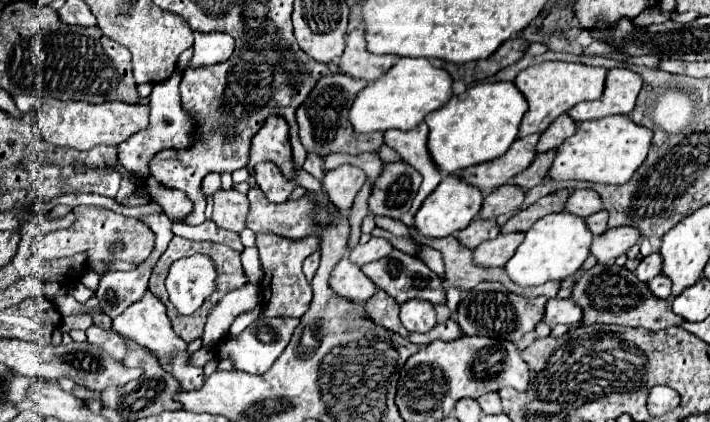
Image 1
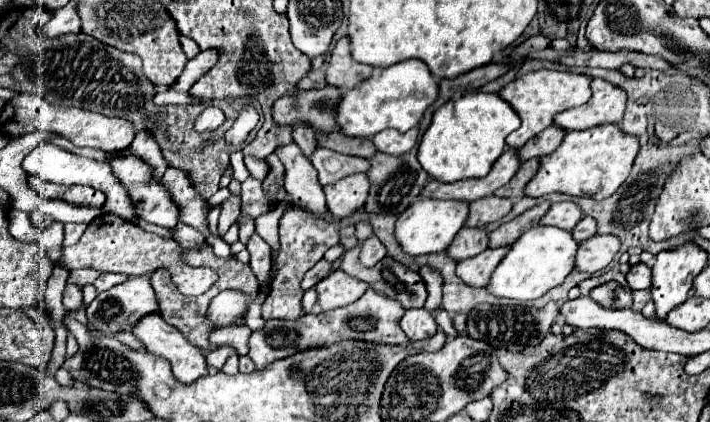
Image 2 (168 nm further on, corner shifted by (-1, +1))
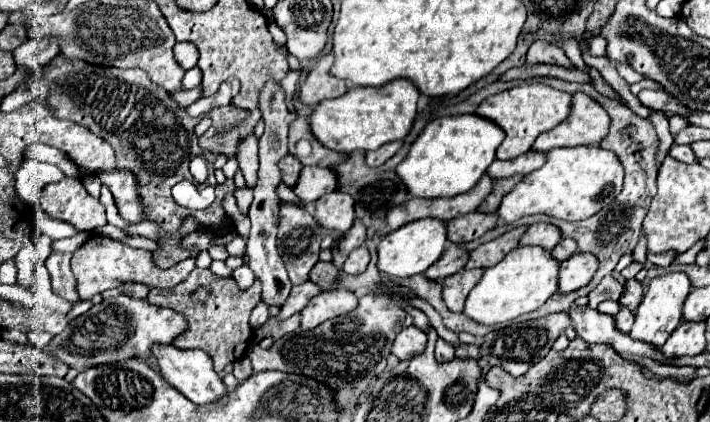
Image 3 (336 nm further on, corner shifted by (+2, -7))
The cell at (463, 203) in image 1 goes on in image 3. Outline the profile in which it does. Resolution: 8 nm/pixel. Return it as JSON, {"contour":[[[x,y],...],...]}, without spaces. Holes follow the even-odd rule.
{"contour":[[[421,219],[415,223],[407,223],[407,227],[401,227],[399,231],[393,231],[377,243],[377,269],[391,277],[413,277],[423,273],[427,267],[431,267],[443,253],[447,241],[445,223],[435,223],[435,219]]]}

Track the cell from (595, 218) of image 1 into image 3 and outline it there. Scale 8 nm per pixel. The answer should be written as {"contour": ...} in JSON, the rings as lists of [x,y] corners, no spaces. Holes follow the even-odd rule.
{"contour":[[[561,239],[561,241],[553,247],[553,251],[551,251],[553,259],[557,259],[557,261],[565,261],[565,259],[569,259],[573,253],[575,253],[575,241],[573,241],[573,239]]]}

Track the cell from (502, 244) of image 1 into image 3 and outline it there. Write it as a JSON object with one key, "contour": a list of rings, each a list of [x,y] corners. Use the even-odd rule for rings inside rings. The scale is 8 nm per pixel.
{"contour":[[[463,269],[447,279],[443,279],[443,301],[449,307],[449,311],[463,311],[465,299],[469,291],[475,287],[475,283],[481,279],[485,269]]]}

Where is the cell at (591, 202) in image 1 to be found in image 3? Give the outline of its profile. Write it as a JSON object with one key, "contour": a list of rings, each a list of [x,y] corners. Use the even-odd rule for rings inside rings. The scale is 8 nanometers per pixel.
{"contour":[[[537,223],[537,225],[527,227],[523,237],[519,239],[519,247],[537,245],[537,247],[543,247],[545,251],[551,251],[559,243],[559,239],[561,239],[561,235],[559,235],[557,227],[547,225],[547,223]]]}

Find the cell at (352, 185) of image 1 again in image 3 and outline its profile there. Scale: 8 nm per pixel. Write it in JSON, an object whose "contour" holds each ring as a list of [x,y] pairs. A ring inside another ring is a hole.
{"contour":[[[333,191],[329,195],[323,195],[323,199],[315,201],[315,219],[325,229],[345,233],[355,221],[353,205],[355,201],[351,199],[351,195],[343,191]]]}

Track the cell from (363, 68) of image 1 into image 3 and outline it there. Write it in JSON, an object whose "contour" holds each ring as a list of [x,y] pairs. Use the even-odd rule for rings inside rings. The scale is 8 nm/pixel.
{"contour":[[[323,55],[311,69],[309,69],[309,75],[307,79],[301,83],[299,87],[299,95],[297,99],[303,103],[303,105],[309,105],[309,107],[315,107],[317,103],[325,101],[325,99],[333,99],[333,97],[339,97],[347,91],[347,83],[343,83],[341,79],[335,79],[329,69],[331,69],[331,63],[333,63],[333,55]]]}

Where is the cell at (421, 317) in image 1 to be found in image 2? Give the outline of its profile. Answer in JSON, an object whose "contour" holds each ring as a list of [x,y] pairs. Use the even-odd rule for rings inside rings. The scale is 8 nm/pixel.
{"contour":[[[424,307],[420,309],[408,309],[400,321],[404,333],[412,339],[412,341],[420,341],[426,337],[432,337],[438,331],[438,325],[432,317],[432,313]]]}

